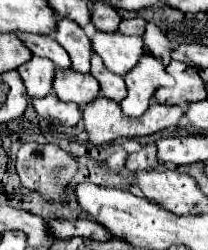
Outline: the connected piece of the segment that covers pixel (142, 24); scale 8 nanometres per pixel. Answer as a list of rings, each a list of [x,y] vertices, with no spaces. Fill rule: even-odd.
[[[144,18],[122,20],[122,24],[120,24],[120,32],[122,34],[130,34],[130,36],[142,36],[144,28],[146,28],[146,20]]]

